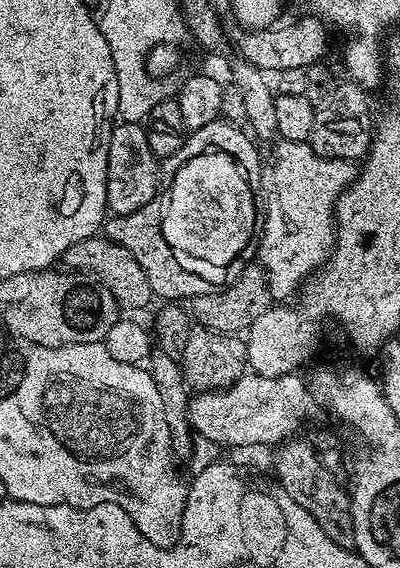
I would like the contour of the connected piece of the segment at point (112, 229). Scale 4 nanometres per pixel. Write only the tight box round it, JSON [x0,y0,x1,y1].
[105,200,218,302]

